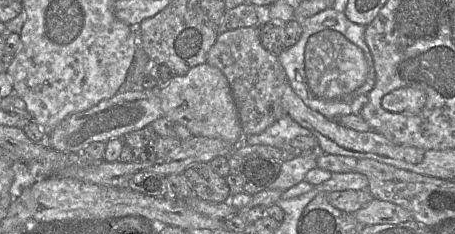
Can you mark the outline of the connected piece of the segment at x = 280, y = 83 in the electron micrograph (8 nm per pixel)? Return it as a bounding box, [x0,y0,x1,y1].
[206,27,287,142]

